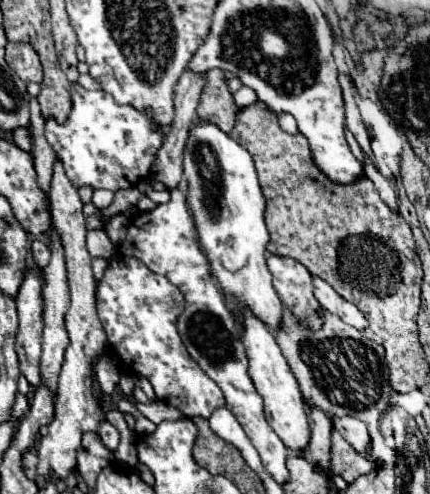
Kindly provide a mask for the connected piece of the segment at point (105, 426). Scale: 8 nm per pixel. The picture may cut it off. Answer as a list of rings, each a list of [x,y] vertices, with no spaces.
[[[103,421],[101,427],[99,427],[99,437],[103,441],[103,445],[109,449],[109,451],[115,451],[117,445],[119,445],[119,431],[109,423],[109,421]]]

